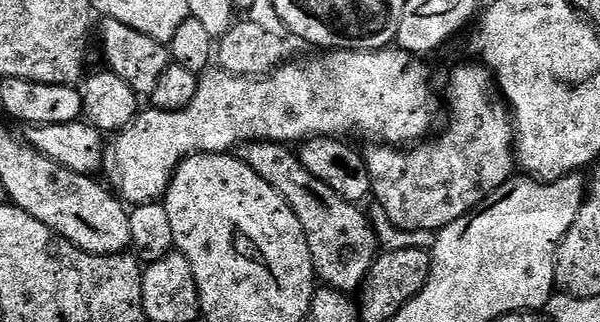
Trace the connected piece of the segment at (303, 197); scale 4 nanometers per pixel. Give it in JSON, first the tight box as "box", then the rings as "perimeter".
{"box":[237,140,377,294],"perimeter":[[[254,140],[251,144],[241,144],[237,155],[249,170],[253,170],[269,186],[276,188],[287,199],[287,205],[297,214],[301,230],[307,239],[315,275],[328,288],[348,294],[358,293],[363,279],[369,274],[377,255],[377,241],[372,221],[362,212],[359,204],[343,200],[325,182],[317,182],[309,170],[300,162],[298,155],[286,144],[270,144],[264,140]]]}

